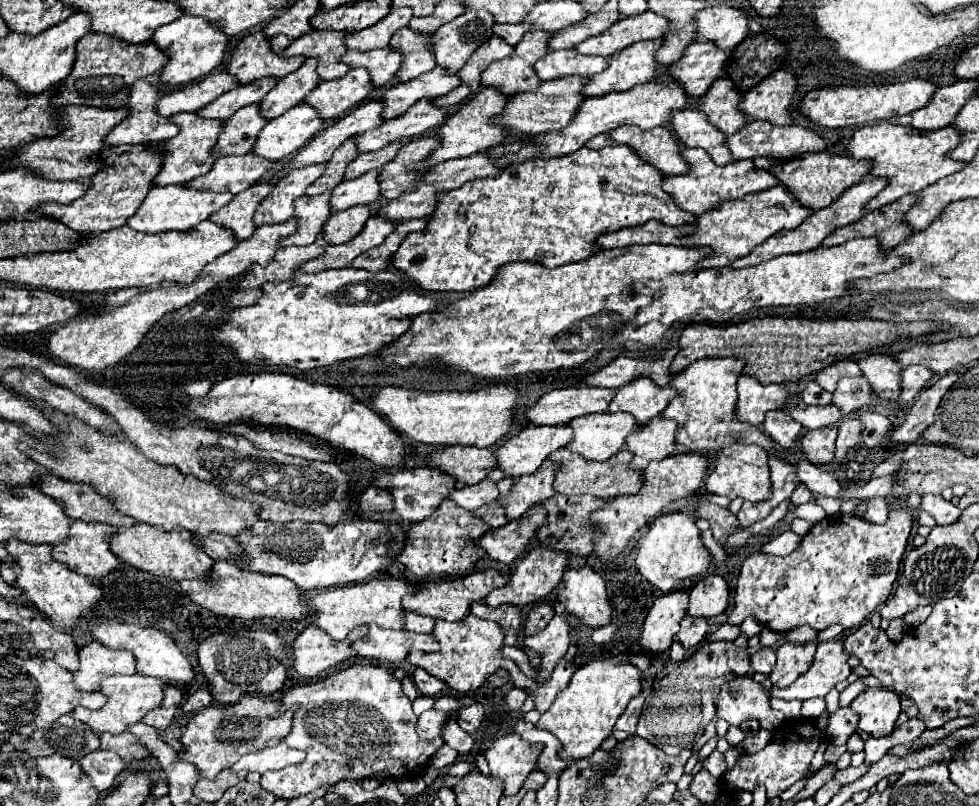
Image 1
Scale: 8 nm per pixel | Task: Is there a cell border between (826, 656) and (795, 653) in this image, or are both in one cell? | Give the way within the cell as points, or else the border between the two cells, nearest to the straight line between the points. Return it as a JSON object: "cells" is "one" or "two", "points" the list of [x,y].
{"cells":"two","points":[[773,687],[778,689],[786,688],[795,682],[797,678],[806,674],[814,662],[818,643]]}

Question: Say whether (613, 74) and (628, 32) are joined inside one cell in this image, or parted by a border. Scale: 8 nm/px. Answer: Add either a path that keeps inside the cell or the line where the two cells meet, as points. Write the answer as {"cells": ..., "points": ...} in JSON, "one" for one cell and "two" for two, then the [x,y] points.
{"cells":"two","points":[[608,58],[611,57],[613,54],[618,54],[621,50],[627,48],[627,46],[635,44],[635,42],[655,41],[658,39],[662,39]]}

